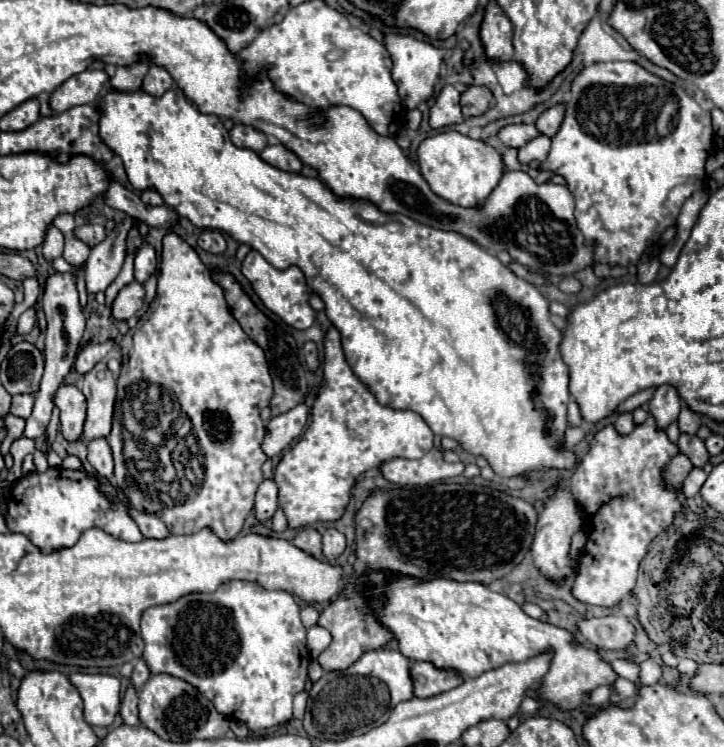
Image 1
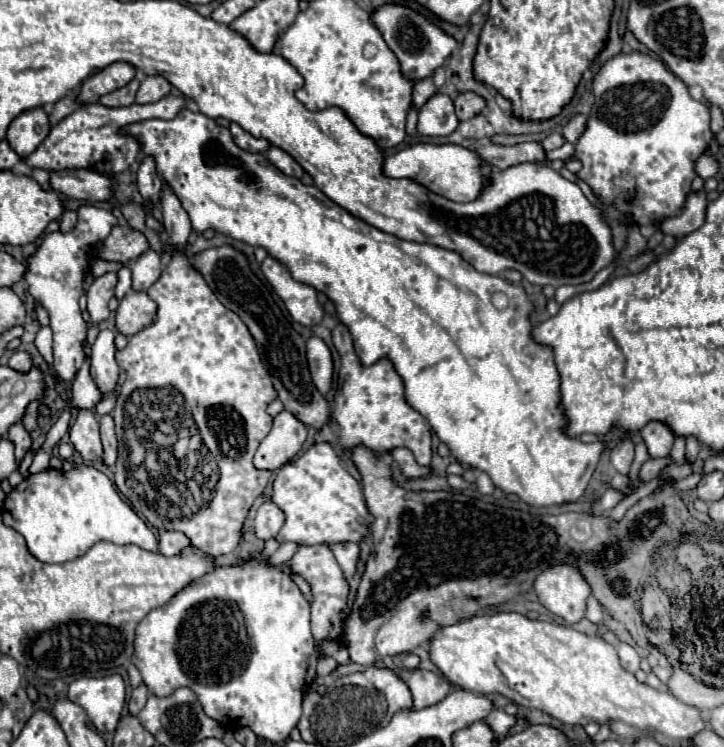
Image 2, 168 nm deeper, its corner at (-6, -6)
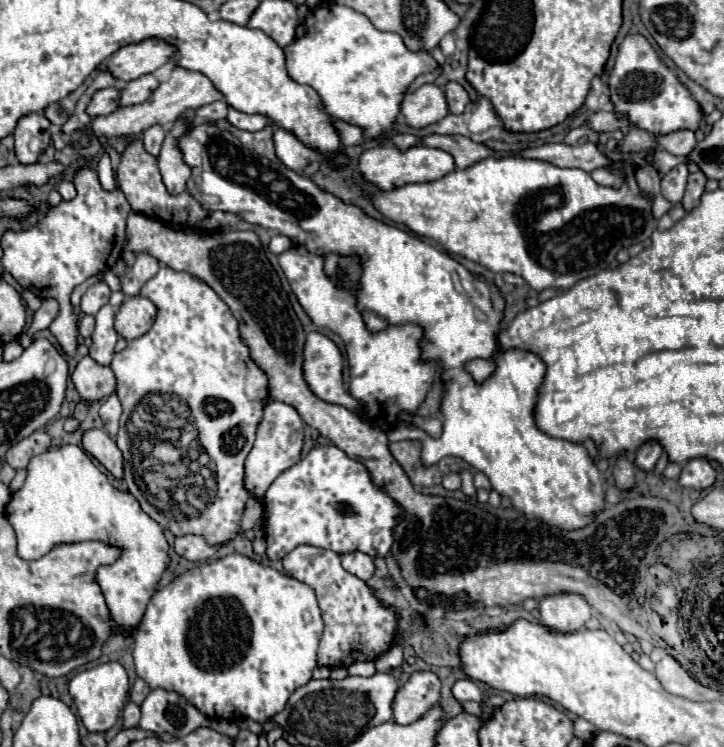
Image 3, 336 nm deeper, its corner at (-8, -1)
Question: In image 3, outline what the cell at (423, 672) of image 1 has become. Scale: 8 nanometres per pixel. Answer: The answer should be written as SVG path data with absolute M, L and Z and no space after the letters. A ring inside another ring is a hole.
M417 670L399 688L393 702L393 718L399 724L411 724L421 718L431 706L439 702L441 680L437 674L427 670Z

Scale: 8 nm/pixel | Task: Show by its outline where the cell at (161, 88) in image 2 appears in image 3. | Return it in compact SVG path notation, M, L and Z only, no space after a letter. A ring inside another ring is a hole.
M145 74L125 84L121 92L121 106L133 106L145 102L159 88L159 80L153 74Z

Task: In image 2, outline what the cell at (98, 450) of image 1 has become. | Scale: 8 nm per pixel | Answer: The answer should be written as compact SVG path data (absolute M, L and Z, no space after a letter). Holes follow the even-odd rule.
M101 415L99 417L99 425L101 425L101 441L103 441L103 461L105 465L113 465L117 459L117 437L115 437L115 425L113 425L113 417Z

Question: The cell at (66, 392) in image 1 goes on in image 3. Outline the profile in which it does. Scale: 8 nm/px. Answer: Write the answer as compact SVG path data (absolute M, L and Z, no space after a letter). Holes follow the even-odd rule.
M105 430L83 432L83 450L95 456L115 478L123 478L123 458L115 440Z

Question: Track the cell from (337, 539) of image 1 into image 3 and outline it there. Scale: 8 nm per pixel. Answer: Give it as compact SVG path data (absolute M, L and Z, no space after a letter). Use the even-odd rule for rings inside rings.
M347 552L347 554L341 554L341 564L347 572L351 572L353 576L361 578L361 580L369 580L375 572L375 566L373 566L373 558L365 552Z

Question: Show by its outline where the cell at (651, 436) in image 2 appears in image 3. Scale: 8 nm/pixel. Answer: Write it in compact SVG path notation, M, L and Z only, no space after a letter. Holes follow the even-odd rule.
M649 440L645 444L641 444L637 448L637 458L635 458L635 464L643 470L653 470L655 468L655 462L659 460L659 456L663 454L663 446L657 442L657 440Z

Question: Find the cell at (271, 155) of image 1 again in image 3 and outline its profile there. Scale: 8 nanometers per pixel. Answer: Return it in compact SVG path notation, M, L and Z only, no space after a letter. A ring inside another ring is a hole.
M275 128L273 132L273 144L277 158L291 170L301 172L307 164L319 160L319 154L311 148L305 148L291 132L285 132L281 128Z

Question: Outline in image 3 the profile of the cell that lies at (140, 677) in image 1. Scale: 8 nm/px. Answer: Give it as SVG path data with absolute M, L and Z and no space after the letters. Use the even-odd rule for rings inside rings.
M129 700L125 710L123 710L123 726L125 728L135 728L139 724L139 718L141 718L141 706Z

